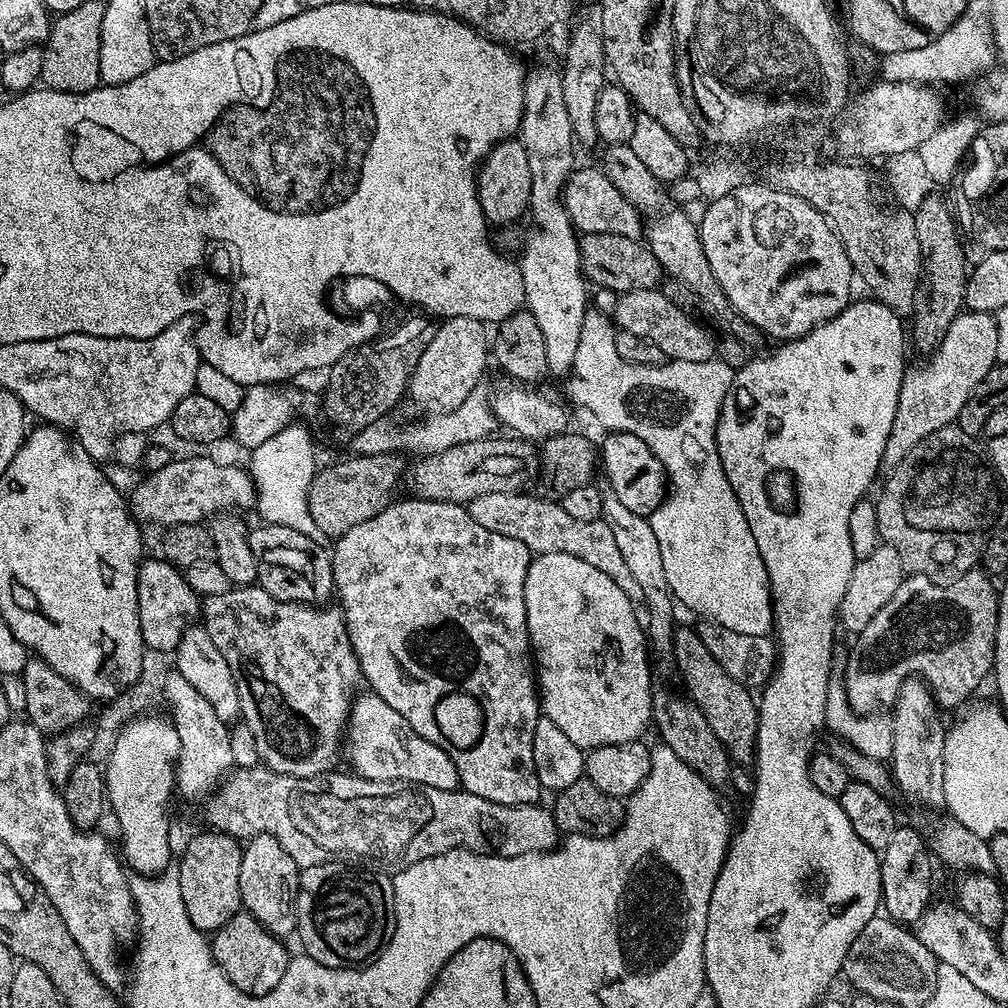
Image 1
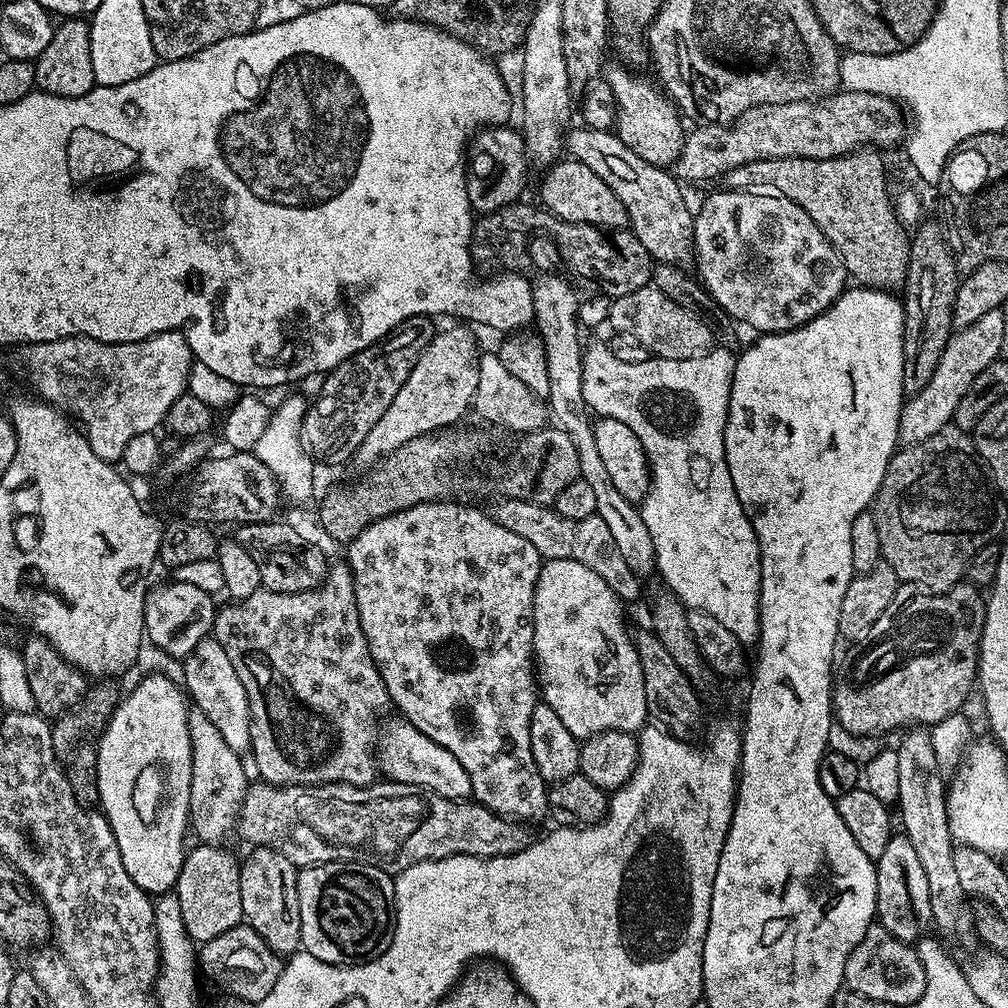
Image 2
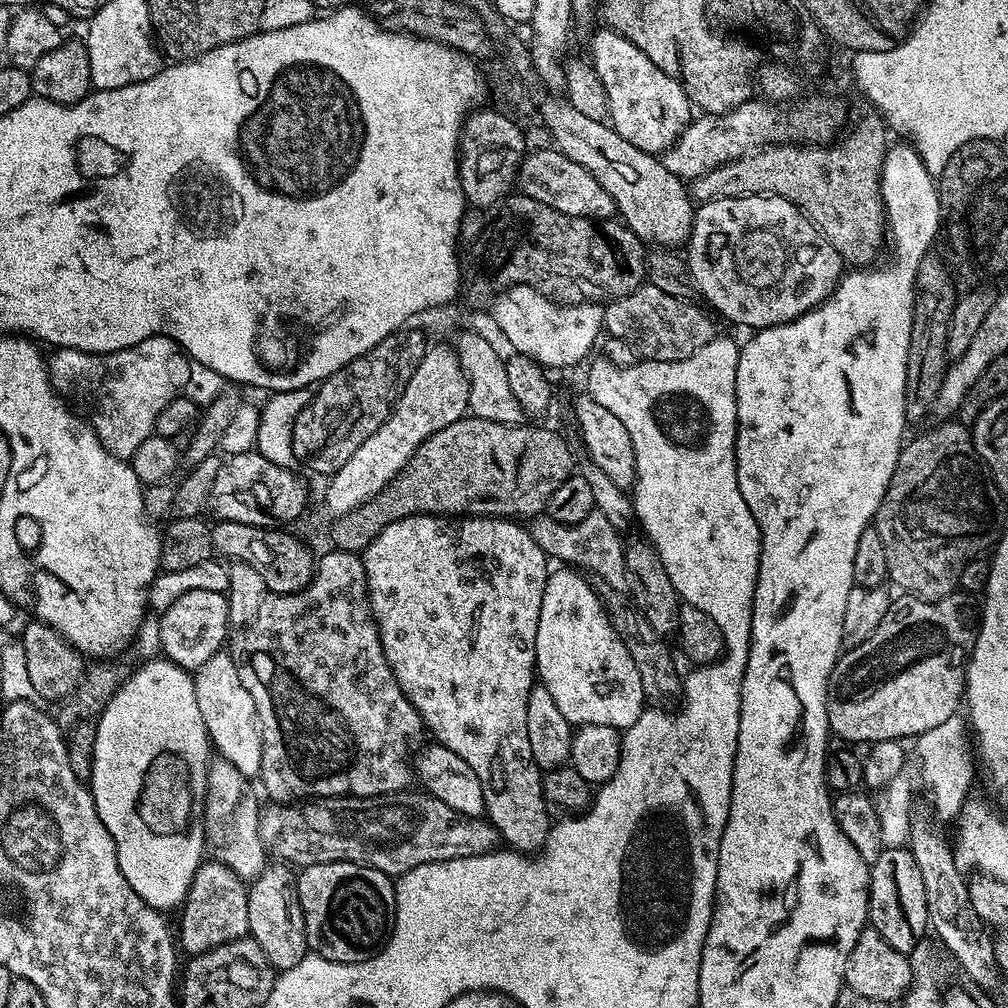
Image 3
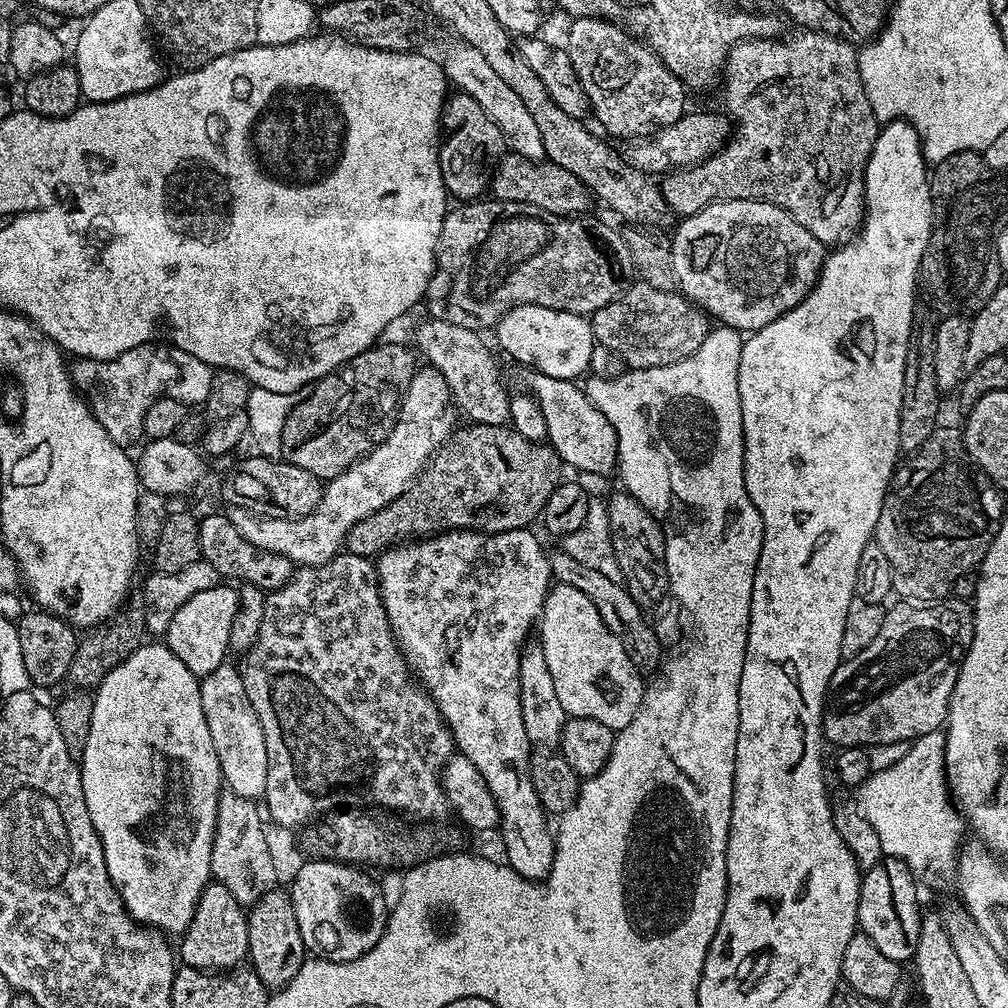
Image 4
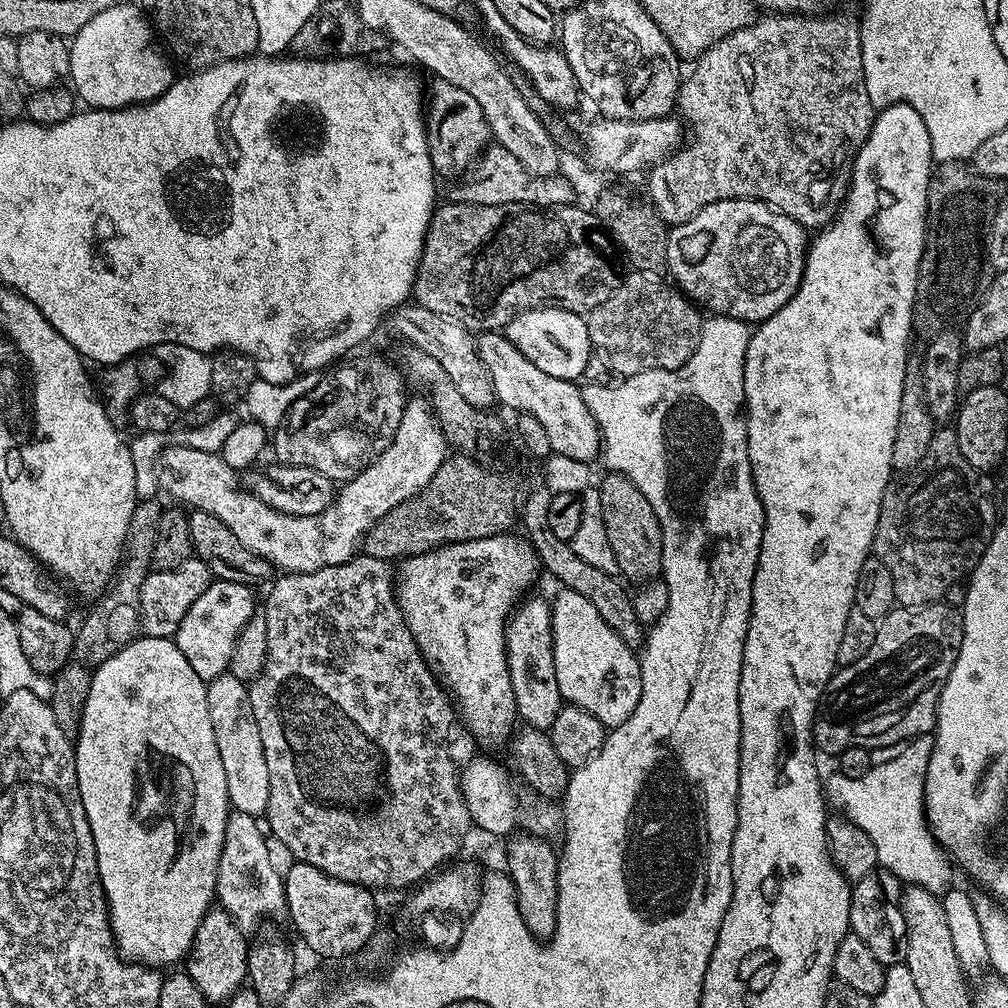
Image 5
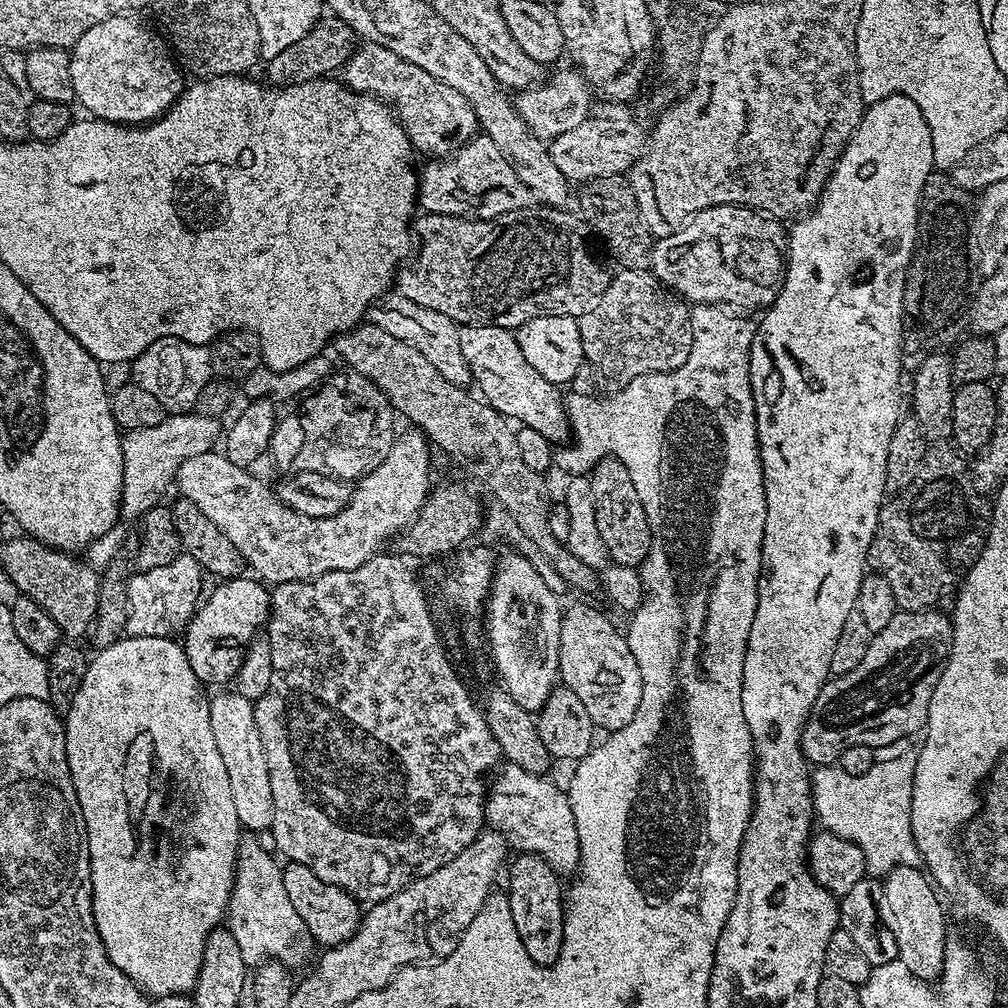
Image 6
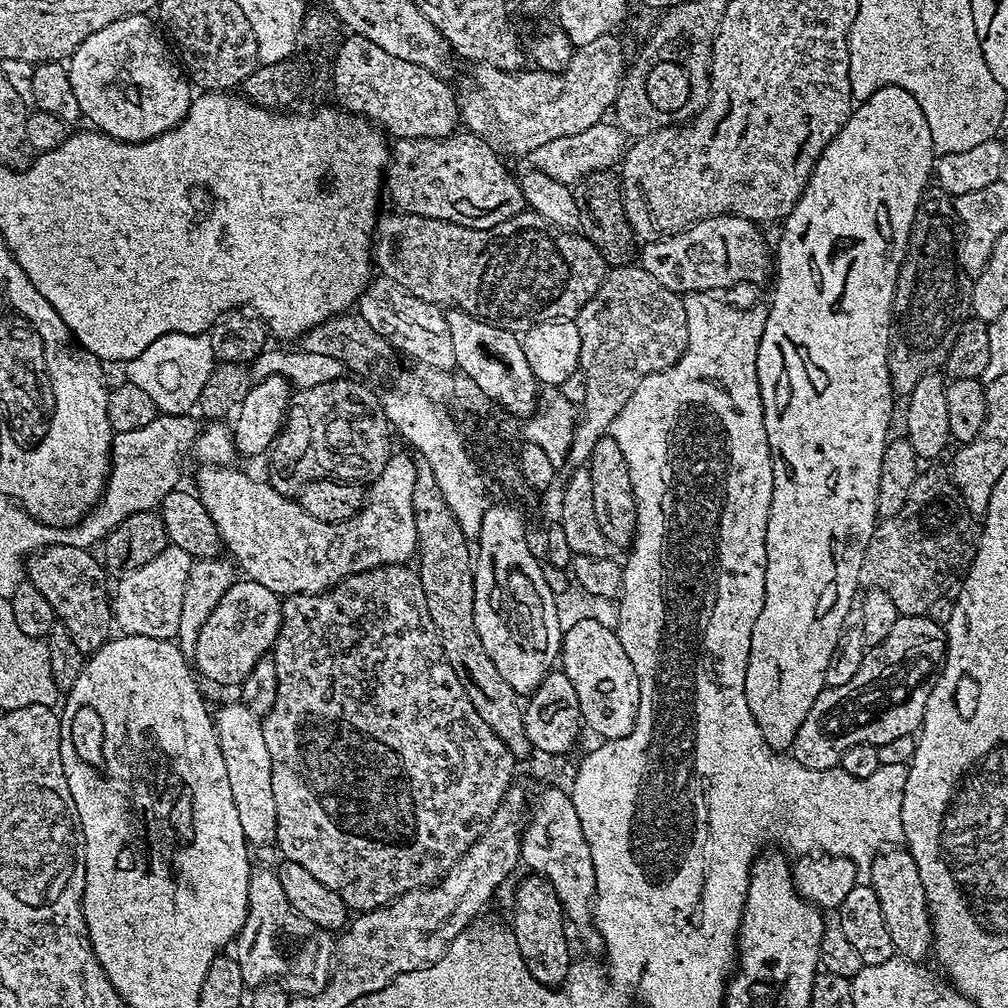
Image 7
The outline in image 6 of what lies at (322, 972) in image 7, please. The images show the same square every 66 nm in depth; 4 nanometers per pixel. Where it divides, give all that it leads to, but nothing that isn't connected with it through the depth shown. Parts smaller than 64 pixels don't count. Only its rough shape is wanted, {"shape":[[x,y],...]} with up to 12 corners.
{"shape":[[240,837],[226,909],[245,964],[296,970],[314,941],[283,867]]}

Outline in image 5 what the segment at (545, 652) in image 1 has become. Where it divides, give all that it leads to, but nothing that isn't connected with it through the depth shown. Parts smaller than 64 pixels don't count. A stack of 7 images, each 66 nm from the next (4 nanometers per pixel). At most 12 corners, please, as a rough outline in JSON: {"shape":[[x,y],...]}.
{"shape":[[569,588],[551,597],[558,690],[616,728],[637,653]]}

